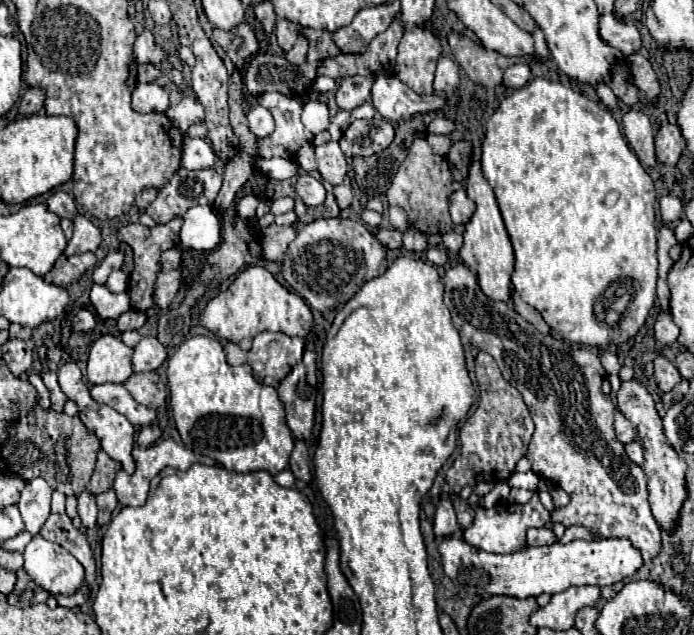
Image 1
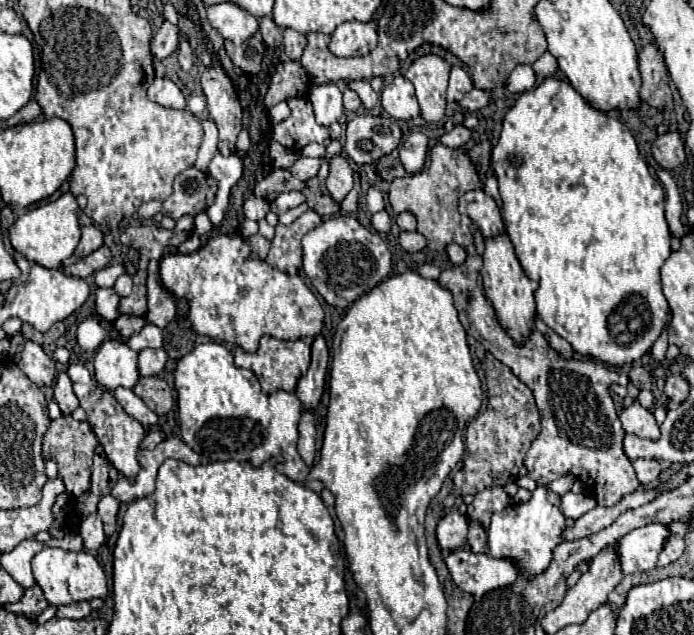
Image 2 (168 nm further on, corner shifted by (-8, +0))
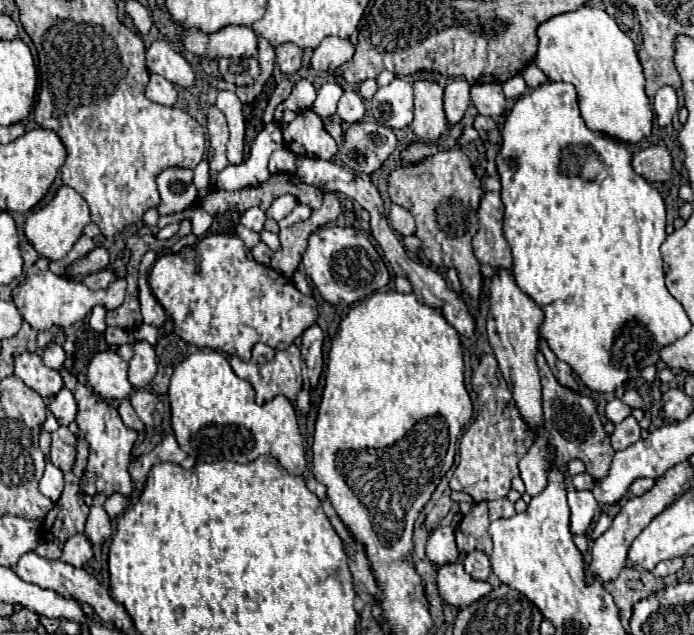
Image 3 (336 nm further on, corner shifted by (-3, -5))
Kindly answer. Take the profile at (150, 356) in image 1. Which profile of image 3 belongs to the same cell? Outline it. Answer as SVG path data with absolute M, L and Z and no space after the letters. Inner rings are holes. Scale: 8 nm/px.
M147 341L133 343L133 359L129 361L129 383L135 389L143 389L157 373L157 357L153 345Z

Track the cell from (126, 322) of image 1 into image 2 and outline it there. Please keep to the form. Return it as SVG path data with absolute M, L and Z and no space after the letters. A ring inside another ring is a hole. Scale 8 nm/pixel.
M122 314L118 320L116 320L116 330L124 336L124 338L130 338L132 334L140 332L146 324L146 318L142 316L128 316L128 314Z

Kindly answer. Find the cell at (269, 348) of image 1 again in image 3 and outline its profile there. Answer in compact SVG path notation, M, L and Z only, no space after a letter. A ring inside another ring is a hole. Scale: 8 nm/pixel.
M257 343L253 347L251 361L241 361L237 355L233 355L231 357L231 367L241 379L245 379L253 385L257 405L267 403L269 399L273 399L277 395L285 395L293 403L299 389L303 387L303 381L301 381L301 351L297 345L291 345L289 349L277 351L277 349L271 349L265 343Z

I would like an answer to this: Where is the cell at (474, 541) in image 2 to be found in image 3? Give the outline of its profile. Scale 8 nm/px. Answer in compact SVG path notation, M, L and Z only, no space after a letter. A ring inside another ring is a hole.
M473 551L465 557L465 571L475 579L475 581L489 581L491 575L491 563L489 557L481 551Z

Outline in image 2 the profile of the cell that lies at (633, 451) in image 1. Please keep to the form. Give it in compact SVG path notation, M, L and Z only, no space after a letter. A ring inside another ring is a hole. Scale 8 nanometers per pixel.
M636 458L632 464L634 464L638 480L644 486L648 486L652 480L656 480L660 476L660 472L662 472L662 462L652 460L652 458Z

